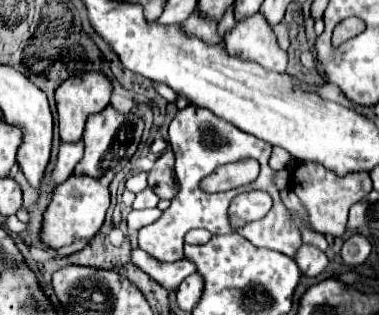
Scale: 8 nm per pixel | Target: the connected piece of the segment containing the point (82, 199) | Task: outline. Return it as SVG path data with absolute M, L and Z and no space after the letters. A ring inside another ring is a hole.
M84 175L68 177L60 187L54 189L52 201L44 211L40 241L46 247L62 249L66 245L72 245L76 239L92 239L104 223L108 205L110 205L108 187L102 187L96 179L88 179Z

